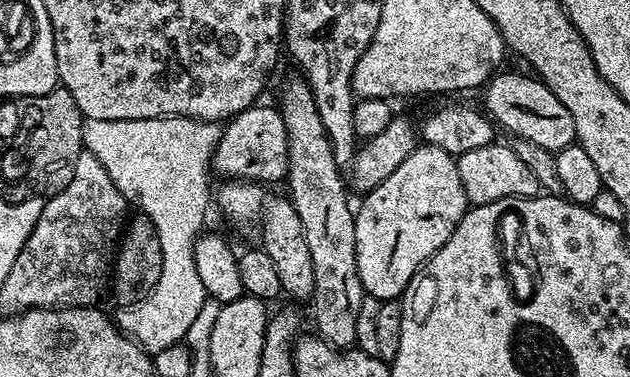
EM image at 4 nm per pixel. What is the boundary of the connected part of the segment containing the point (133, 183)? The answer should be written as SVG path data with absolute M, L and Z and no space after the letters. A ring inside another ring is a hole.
M146 118L145 120L87 120L83 124L83 144L86 153L97 156L109 172L109 180L117 184L121 196L138 213L153 220L157 240L161 240L161 280L151 291L132 306L122 307L117 314L117 325L129 338L134 338L144 350L156 355L162 349L182 343L193 319L201 312L201 304L209 301L205 284L197 276L193 260L195 242L204 229L207 205L213 202L212 158L219 144L221 126L218 122L198 122L192 118Z

